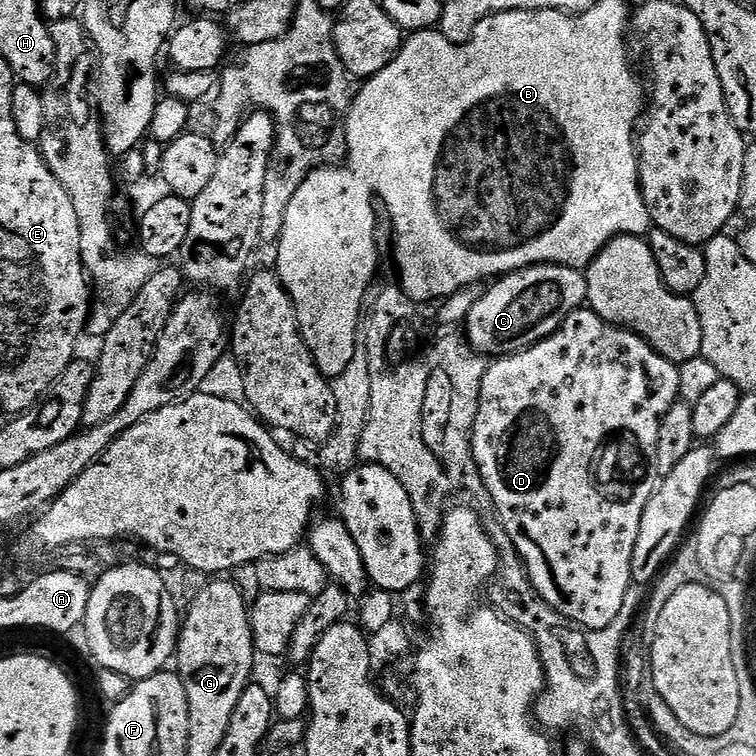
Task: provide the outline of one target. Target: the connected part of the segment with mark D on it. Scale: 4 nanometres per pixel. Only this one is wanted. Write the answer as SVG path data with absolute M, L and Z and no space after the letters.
M582 307L570 314L570 318L566 318L563 326L550 338L530 346L525 352L493 359L482 378L480 405L472 431L472 453L484 488L488 492L491 507L496 507L495 515L506 530L510 542L516 547L516 553L520 555L520 560L528 571L533 590L555 612L560 612L566 619L585 630L600 631L610 626L624 612L622 610L628 600L628 588L633 587L632 559L634 546L638 542L638 530L642 526L642 514L646 510L646 502L650 502L650 498L656 493L658 483L658 430L666 410L670 410L670 406L680 400L679 373L677 365L655 352L635 332L608 324L597 312Z

